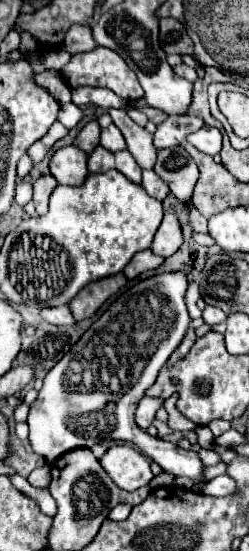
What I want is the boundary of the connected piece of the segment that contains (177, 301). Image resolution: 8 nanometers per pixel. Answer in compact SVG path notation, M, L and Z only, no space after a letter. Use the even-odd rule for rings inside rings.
M162 272L146 280L140 280L110 304L110 308L84 332L84 336L72 346L72 350L46 374L44 386L38 392L38 398L30 406L28 414L30 444L34 452L44 456L46 462L54 462L56 458L60 458L70 450L90 448L102 440L126 440L138 446L156 464L160 464L164 472L172 476L190 478L194 480L194 486L204 484L202 480L204 464L194 450L182 450L178 444L152 438L134 420L138 402L142 400L144 392L156 382L160 368L178 348L192 322L186 310L186 290L188 290L188 278L184 272Z

